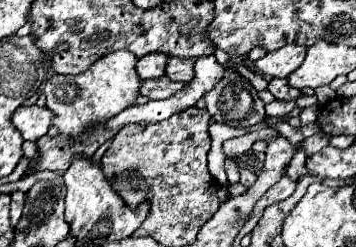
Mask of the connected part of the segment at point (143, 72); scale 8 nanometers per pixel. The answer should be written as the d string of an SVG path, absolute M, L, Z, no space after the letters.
M147 54L143 58L139 58L137 62L137 74L141 80L149 80L149 78L161 78L165 76L165 64L167 64L167 56L165 54Z

